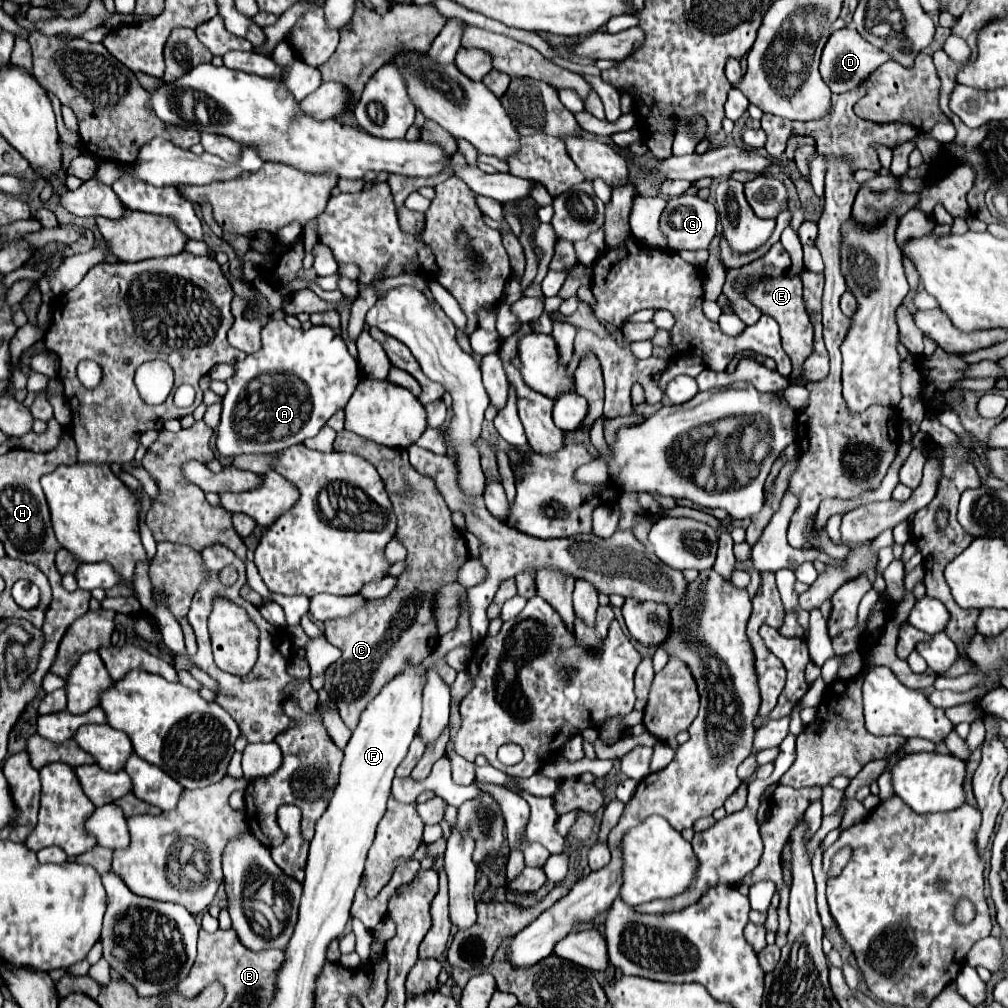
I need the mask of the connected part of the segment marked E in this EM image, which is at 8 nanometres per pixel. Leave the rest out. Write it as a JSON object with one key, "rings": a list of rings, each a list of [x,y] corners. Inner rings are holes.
{"rings":[[[801,272],[797,274],[781,274],[781,276],[767,276],[767,278],[759,278],[759,280],[751,280],[749,284],[741,284],[741,282],[733,282],[735,290],[743,292],[745,298],[751,300],[751,304],[755,304],[757,308],[761,308],[763,314],[771,316],[777,320],[779,328],[781,328],[781,344],[785,354],[791,358],[791,374],[789,374],[789,382],[797,384],[801,378],[801,364],[809,358],[809,354],[813,352],[813,326],[809,322],[809,314],[805,310],[803,304],[803,284],[801,284]]]}

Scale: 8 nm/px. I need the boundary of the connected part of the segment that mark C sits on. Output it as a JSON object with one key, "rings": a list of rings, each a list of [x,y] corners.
{"rings":[[[339,432],[335,438],[335,450],[337,452],[353,452],[357,456],[363,456],[369,460],[377,472],[381,474],[387,494],[393,502],[395,514],[397,514],[397,540],[405,544],[407,548],[407,572],[399,578],[397,588],[381,600],[371,600],[367,608],[355,612],[349,618],[335,618],[325,622],[325,638],[341,650],[341,658],[331,664],[325,670],[325,684],[323,688],[327,690],[329,698],[335,700],[339,714],[349,730],[353,730],[359,724],[359,716],[365,710],[365,706],[379,694],[379,690],[385,686],[387,680],[391,680],[397,672],[401,672],[407,664],[421,664],[437,646],[437,628],[435,628],[435,618],[433,618],[433,598],[435,592],[449,582],[455,582],[457,570],[469,560],[469,550],[463,540],[463,534],[453,526],[451,522],[451,510],[445,504],[441,492],[437,492],[437,486],[433,484],[433,478],[421,476],[415,472],[415,468],[409,464],[407,450],[405,448],[385,448],[383,444],[373,444],[353,432]]]}

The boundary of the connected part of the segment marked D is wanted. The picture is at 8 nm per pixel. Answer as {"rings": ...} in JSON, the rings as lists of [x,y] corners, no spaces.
{"rings":[[[851,28],[835,30],[829,38],[829,42],[825,44],[825,50],[821,56],[821,78],[831,88],[831,92],[841,94],[841,92],[861,86],[865,82],[865,78],[887,60],[889,60],[889,56],[885,52],[877,50],[875,46],[871,46],[867,40],[863,40],[857,34],[857,30],[851,30]]]}

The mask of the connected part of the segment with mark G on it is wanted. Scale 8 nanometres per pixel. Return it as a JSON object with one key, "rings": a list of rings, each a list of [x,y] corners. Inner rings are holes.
{"rings":[[[693,194],[671,198],[661,216],[661,230],[671,250],[709,248],[717,226],[717,210]]]}

